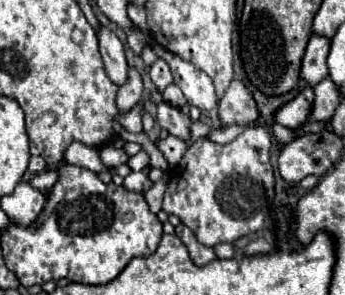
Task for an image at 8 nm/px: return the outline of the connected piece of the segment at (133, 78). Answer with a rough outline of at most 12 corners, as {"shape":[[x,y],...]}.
{"shape":[[129,66],[129,78],[119,88],[117,106],[131,110],[143,92],[141,74]]}

